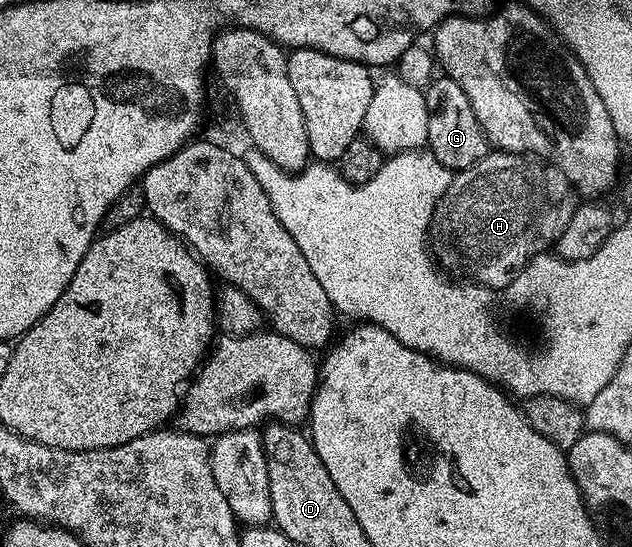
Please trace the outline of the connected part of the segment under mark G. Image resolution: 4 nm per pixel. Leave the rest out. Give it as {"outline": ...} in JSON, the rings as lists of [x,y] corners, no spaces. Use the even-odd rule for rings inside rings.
{"outline":[[[438,75],[426,86],[424,92],[430,112],[426,145],[435,159],[451,171],[467,169],[484,159],[488,152],[488,142],[476,119],[476,111],[472,111],[472,103],[468,103],[468,95],[464,95],[460,83],[445,75]]]}

